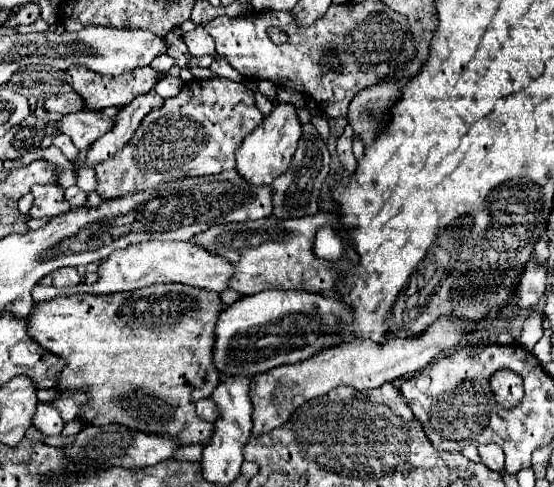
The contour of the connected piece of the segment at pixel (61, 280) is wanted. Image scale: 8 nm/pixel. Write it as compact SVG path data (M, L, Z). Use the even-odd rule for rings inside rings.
M63 267L63 269L53 271L51 275L43 277L39 283L41 283L41 285L53 285L53 287L75 287L75 285L81 283L81 277L79 277L77 269Z

